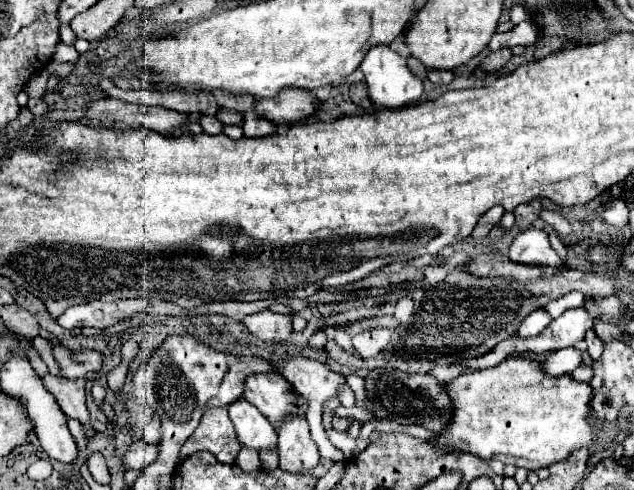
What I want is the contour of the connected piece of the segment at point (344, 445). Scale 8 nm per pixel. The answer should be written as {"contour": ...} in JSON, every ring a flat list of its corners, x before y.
{"contour":[[330,400,330,402,326,402,326,404,324,404,322,410,322,422,329,440,344,453,347,460,350,460,350,458,355,458,358,454,363,452,370,444,370,440,369,438,361,437,355,439,347,435,346,432,338,433,333,430,331,424,332,410,334,410,336,406,340,406,340,402,338,402,338,400]]}

